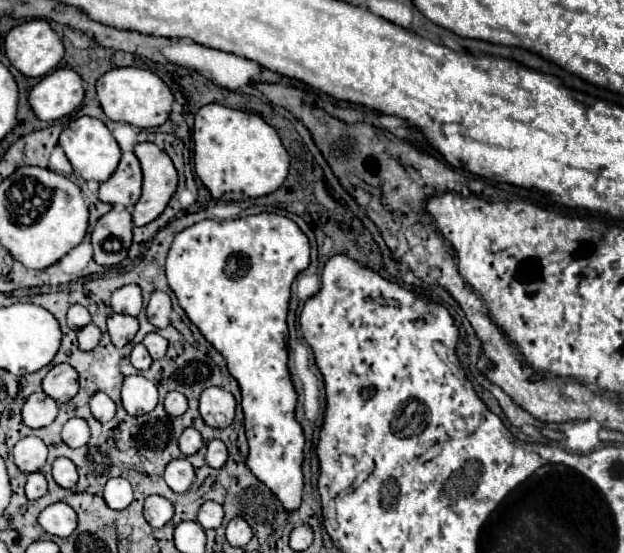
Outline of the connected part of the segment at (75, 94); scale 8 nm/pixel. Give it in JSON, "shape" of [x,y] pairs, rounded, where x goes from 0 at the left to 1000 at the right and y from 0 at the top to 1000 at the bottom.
{"shape":[[[88,127],[75,134],[46,166],[46,188],[56,210],[69,221],[85,221],[111,210],[133,181],[136,163],[123,130]]]}

